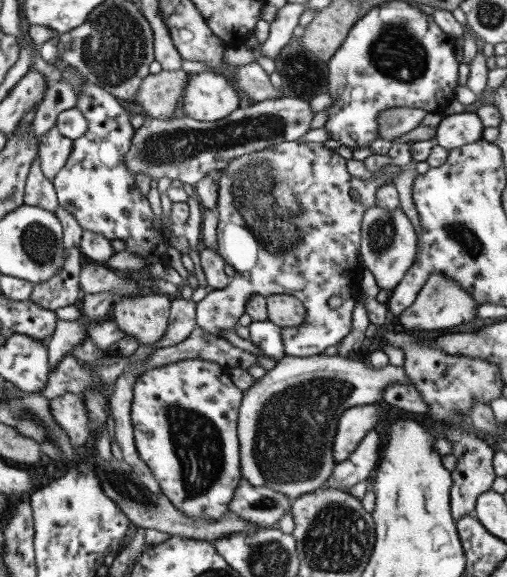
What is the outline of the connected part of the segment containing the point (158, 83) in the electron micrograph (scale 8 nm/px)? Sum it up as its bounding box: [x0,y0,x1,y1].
[135,70,189,119]

